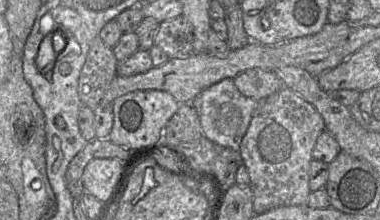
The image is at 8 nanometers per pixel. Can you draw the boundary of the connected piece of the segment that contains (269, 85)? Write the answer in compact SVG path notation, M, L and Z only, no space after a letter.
M259 68L247 69L234 77L233 81L242 95L256 101L264 100L284 87L273 71Z

